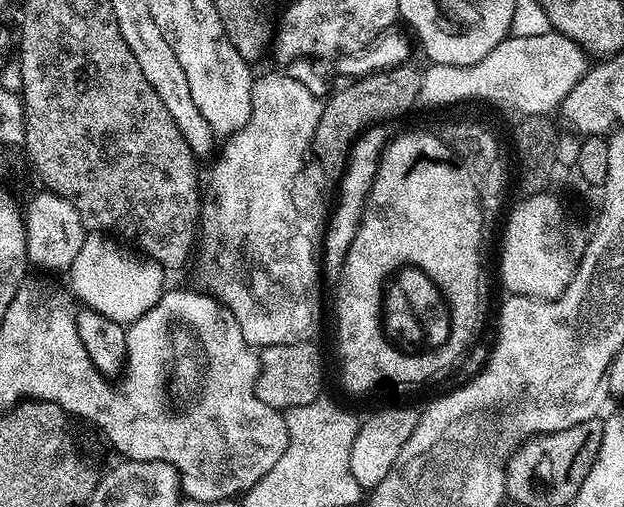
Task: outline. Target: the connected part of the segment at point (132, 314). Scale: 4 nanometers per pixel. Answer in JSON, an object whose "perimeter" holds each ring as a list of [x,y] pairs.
{"perimeter":[[[97,232],[87,235],[70,265],[69,275],[71,289],[80,306],[97,311],[105,315],[105,319],[113,319],[126,327],[141,319],[141,315],[145,315],[145,311],[149,311],[149,307],[153,307],[163,296],[165,270],[156,261],[136,255],[126,248],[119,249],[118,244],[120,242],[111,235]]]}

